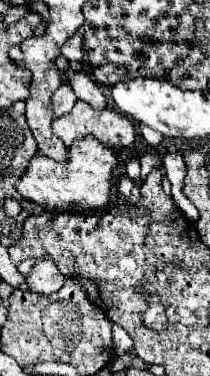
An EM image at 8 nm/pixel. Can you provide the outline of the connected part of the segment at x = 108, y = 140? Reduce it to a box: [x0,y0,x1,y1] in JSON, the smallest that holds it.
[53,101,135,149]

